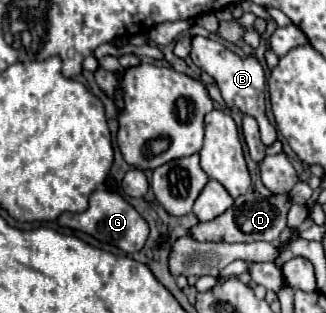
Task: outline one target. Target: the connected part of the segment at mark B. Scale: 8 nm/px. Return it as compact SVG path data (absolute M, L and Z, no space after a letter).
M194 37L192 39L192 61L202 71L206 71L208 75L214 77L228 107L238 109L240 113L254 117L260 127L260 119L266 119L266 95L264 95L266 79L264 79L264 69L254 55L238 57L234 51L226 49L218 41L212 41L206 37Z

